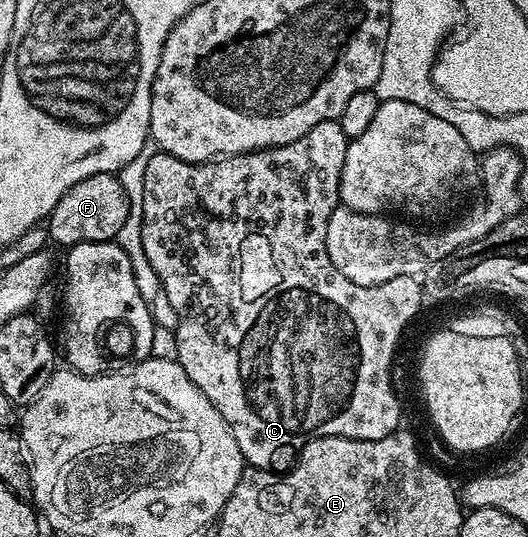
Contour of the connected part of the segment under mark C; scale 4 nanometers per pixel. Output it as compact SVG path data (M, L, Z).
M339 120L323 121L318 123L318 127L310 127L310 131L306 131L306 135L302 135L302 139L294 139L294 143L275 145L273 149L255 149L252 153L239 153L233 157L218 157L214 161L203 161L201 165L186 163L182 159L174 159L174 155L156 151L146 163L146 183L144 184L144 198L142 199L142 251L146 251L146 259L150 259L150 267L154 267L154 271L158 271L163 300L168 300L168 305L172 308L173 315L176 316L175 360L180 362L182 371L186 371L186 375L190 375L194 387L198 387L198 391L202 391L202 395L206 395L206 399L210 399L210 403L214 403L218 415L222 415L222 419L226 419L226 423L232 428L232 434L242 451L245 462L254 469L267 469L270 473L278 474L287 473L291 470L298 456L298 451L303 449L306 441L312 441L316 437L349 437L350 439L366 439L367 441L386 439L386 435L395 433L402 425L400 401L396 398L395 391L392 390L392 356L396 353L396 344L399 343L404 328L415 319L416 312L420 309L422 285L417 278L399 277L374 287L362 287L358 283L350 283L350 279L346 279L346 275L342 275L342 271L338 271L338 267L334 267L334 263L330 263L330 255L326 251L326 223L332 212L336 210L337 205L340 204L342 163L346 163L346 147L349 140L350 138L342 131Z

